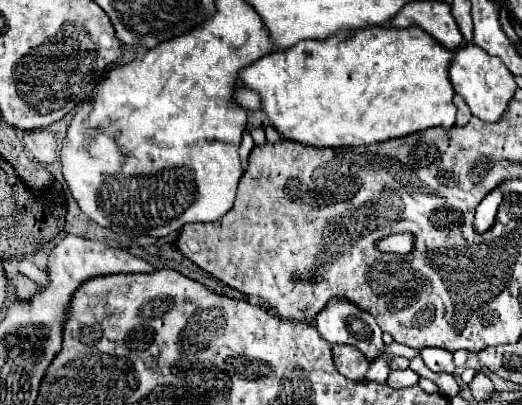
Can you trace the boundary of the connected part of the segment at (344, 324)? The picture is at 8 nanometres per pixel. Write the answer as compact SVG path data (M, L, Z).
M343 299L329 303L329 307L317 315L315 327L327 343L357 347L367 357L367 361L375 361L385 351L383 331L375 323L373 315L351 307L351 303Z

